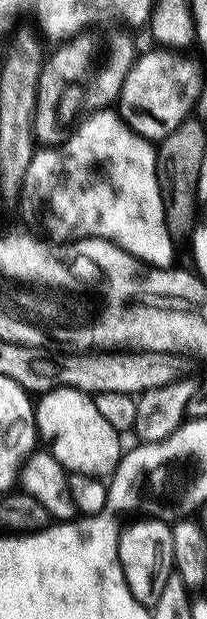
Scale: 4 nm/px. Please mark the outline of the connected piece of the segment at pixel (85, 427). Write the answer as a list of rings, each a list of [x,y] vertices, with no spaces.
[[[57,388],[49,393],[39,394],[35,402],[36,431],[41,442],[46,444],[47,452],[58,459],[58,463],[69,474],[81,473],[101,479],[111,478],[122,456],[120,441],[122,435],[106,423],[99,413],[95,400],[82,390]]]

